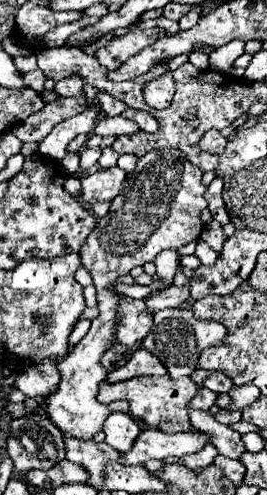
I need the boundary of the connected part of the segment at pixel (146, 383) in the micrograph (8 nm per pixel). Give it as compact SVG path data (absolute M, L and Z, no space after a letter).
M167 374L157 378L157 376L137 376L131 380L123 380L117 384L111 384L107 380L103 380L99 384L99 392L97 392L97 400L101 404L111 404L115 400L129 400L131 404L131 416L143 420L147 426L157 428L161 432L189 432L191 424L189 424L189 416L187 416L187 402L195 396L197 386L189 380L189 378L169 378Z

